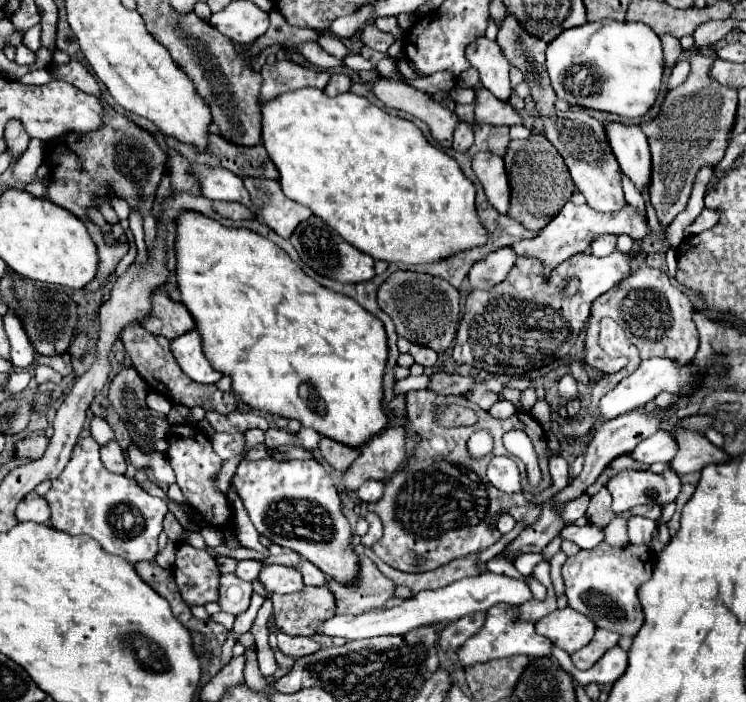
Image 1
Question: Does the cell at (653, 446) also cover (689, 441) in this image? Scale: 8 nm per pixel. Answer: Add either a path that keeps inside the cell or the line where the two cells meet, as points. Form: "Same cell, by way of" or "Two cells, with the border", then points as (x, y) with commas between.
Two cells, with the border (659, 430), (671, 433), (671, 436), (674, 436), (675, 444), (678, 444), (674, 457), (667, 464)

